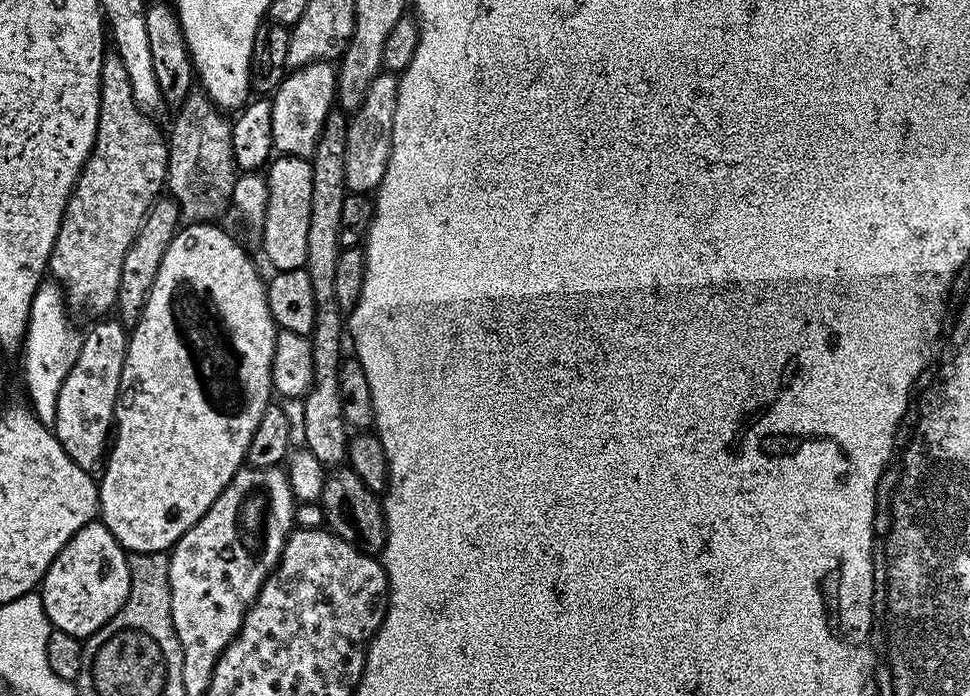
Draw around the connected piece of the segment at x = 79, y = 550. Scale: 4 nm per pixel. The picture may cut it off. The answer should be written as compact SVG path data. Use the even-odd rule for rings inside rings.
M102 522L82 526L50 562L42 581L44 609L53 629L79 638L93 636L126 602L130 594L129 553Z

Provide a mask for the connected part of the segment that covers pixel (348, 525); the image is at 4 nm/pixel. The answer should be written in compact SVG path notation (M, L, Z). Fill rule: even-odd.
M340 466L327 473L318 504L319 507L324 507L323 523L329 532L350 542L362 552L383 553L384 533L388 531L388 527L384 521L384 505L381 497L368 489L350 467Z

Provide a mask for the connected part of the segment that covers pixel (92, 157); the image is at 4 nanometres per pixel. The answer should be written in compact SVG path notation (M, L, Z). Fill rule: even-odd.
M115 54L105 55L100 79L100 109L98 110L98 130L92 153L88 156L72 196L64 211L58 230L58 238L52 247L50 261L51 275L58 281L67 299L73 305L85 304L88 308L104 314L113 307L114 300L109 295L114 281L122 270L122 258L130 250L130 242L138 234L146 214L155 200L161 199L168 179L168 146L165 133L151 120L149 113L141 108L134 98L134 86L130 84L130 74L122 66L122 58Z

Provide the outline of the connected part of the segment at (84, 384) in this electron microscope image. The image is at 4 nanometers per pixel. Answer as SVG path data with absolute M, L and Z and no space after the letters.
M108 318L97 319L100 321L89 332L83 333L78 362L74 362L70 374L66 374L66 382L62 382L62 390L58 390L58 414L54 425L62 450L66 450L66 454L70 454L70 458L94 478L103 473L106 453L110 448L116 405L120 399L122 366L130 335L129 329L119 319L104 319Z

